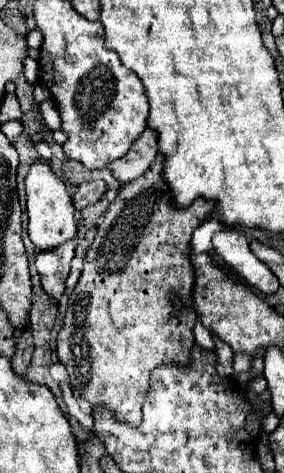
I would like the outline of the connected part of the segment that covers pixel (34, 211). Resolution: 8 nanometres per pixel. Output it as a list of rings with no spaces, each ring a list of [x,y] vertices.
[[[33,163],[31,171],[25,179],[27,187],[27,215],[29,215],[29,239],[35,245],[35,251],[49,251],[59,245],[63,245],[67,239],[73,239],[77,233],[77,221],[75,221],[75,209],[73,201],[67,193],[65,183],[53,173],[53,169],[47,163]]]

